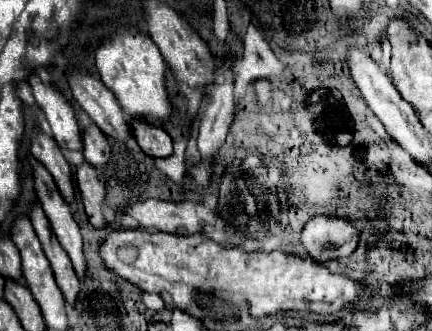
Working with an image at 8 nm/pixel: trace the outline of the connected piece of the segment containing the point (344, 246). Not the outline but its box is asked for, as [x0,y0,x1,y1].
[301,216,359,262]

